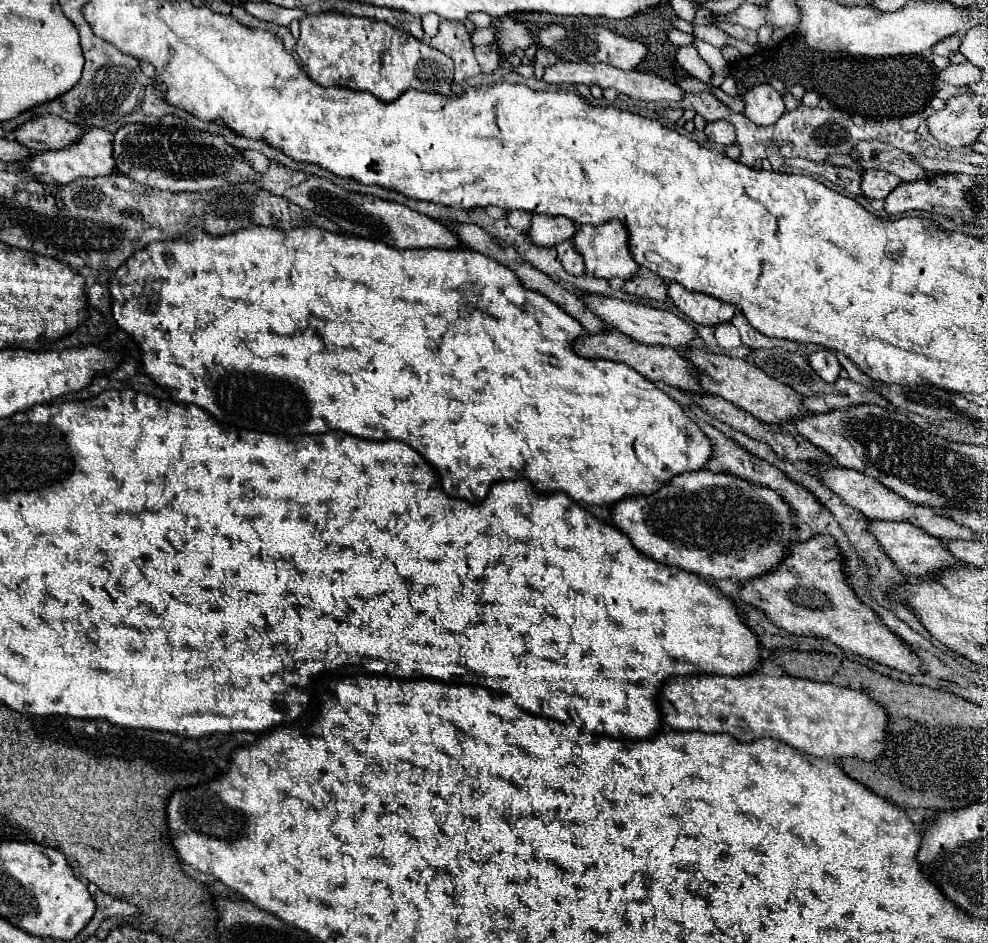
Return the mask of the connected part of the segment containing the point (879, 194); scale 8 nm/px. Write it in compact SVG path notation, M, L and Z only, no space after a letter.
M867 170L863 174L863 194L869 198L887 198L899 184L903 184L903 180L891 172L883 172L883 170Z

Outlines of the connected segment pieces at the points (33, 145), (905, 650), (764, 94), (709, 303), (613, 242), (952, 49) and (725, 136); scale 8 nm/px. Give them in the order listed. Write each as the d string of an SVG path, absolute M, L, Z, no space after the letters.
M39 116L19 126L13 134L19 144L37 154L47 150L61 150L79 142L83 130L77 124L61 120L59 116Z
M815 536L807 542L797 542L791 546L791 554L779 568L745 582L741 588L741 600L763 610L771 622L791 634L825 638L847 652L871 658L889 668L907 674L925 674L917 654L913 654L911 648L857 598L855 590L847 584L843 562L845 560L833 536Z
M761 84L751 88L745 96L745 116L759 124L759 126L767 126L779 120L781 114L785 114L785 106L783 106L783 98L781 94L771 88L769 84Z
M677 282L669 284L669 298L673 300L679 312L683 312L687 318L703 326L717 326L721 322L729 322L735 312L733 304L721 302L707 294L689 292Z
M609 220L607 224L601 226L579 226L575 236L573 236L573 244L577 248L577 252L581 254L583 262L585 262L585 274L595 276L595 278L613 278L619 276L623 280L629 280L629 276L633 276L633 272L637 270L637 262L629 256L629 236L625 232L625 226L619 220Z
M951 36L949 40L941 40L941 44L935 44L933 52L939 56L951 58L959 50L959 46L961 46L961 36Z
M727 120L707 122L705 134L707 134L713 142L717 142L717 144L723 144L723 146L735 144L735 130L733 130L733 124L729 124Z

